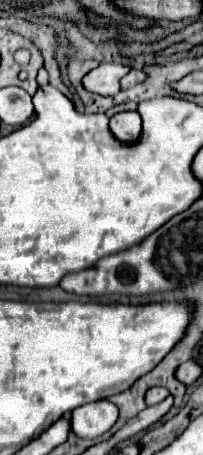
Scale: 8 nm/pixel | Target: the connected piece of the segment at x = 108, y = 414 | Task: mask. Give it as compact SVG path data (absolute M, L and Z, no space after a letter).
M110 400L84 404L72 412L72 432L80 438L100 438L118 420L118 408Z

